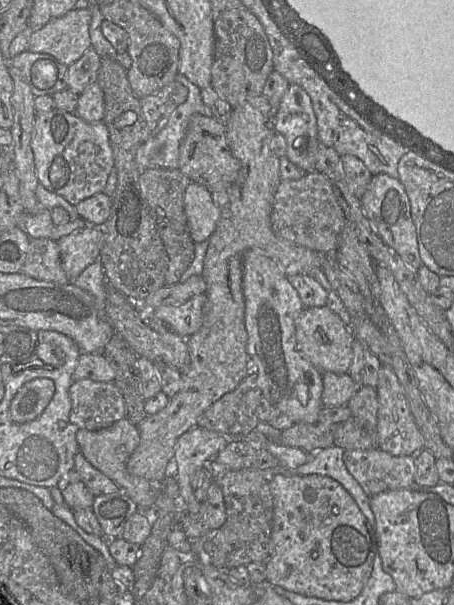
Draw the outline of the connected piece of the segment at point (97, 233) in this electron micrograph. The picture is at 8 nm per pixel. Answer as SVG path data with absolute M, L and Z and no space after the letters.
M86 225L57 242L63 268L70 282L74 282L98 258L104 243L104 233L100 228Z

